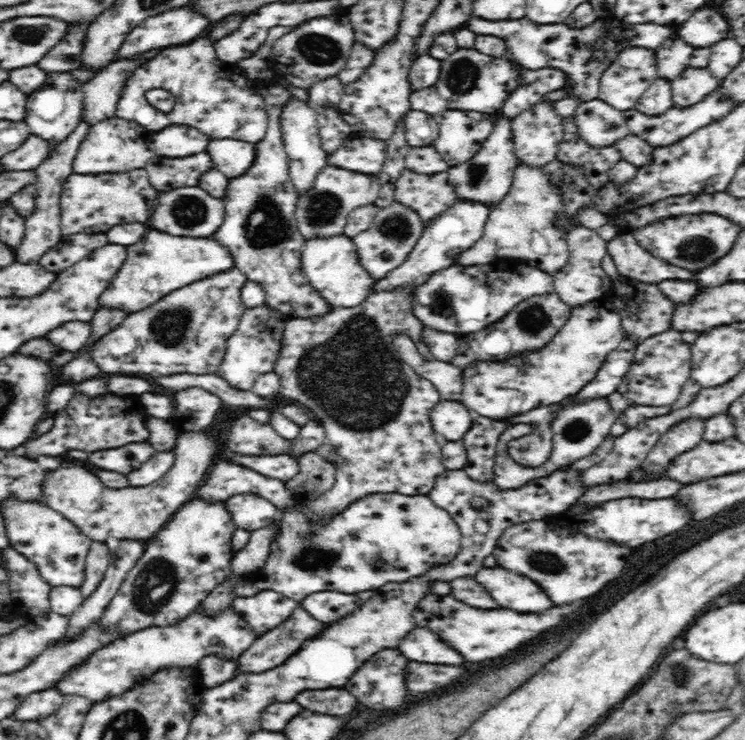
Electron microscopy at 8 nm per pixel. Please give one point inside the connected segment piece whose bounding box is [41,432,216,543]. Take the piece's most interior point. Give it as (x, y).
(137, 513)

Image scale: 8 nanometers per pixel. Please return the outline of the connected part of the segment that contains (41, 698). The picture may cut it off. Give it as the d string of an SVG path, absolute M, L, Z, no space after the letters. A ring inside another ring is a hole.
M44 690L38 694L30 694L14 712L14 718L22 722L34 722L44 720L46 716L52 716L58 712L58 706L62 704L62 696L56 690Z

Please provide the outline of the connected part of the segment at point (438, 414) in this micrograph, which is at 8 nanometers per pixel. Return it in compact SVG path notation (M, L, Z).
M442 400L438 408L434 408L434 412L430 414L430 420L434 432L442 434L446 440L462 440L472 424L470 412L462 404L450 400Z

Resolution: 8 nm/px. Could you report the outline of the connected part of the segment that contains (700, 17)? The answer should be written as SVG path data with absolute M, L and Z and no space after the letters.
M702 8L680 24L678 34L690 46L712 46L728 38L728 22L714 8Z

